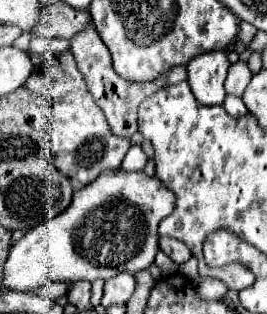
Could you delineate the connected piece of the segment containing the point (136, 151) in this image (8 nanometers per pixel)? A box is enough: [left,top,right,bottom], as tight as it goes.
[122,143,148,171]

